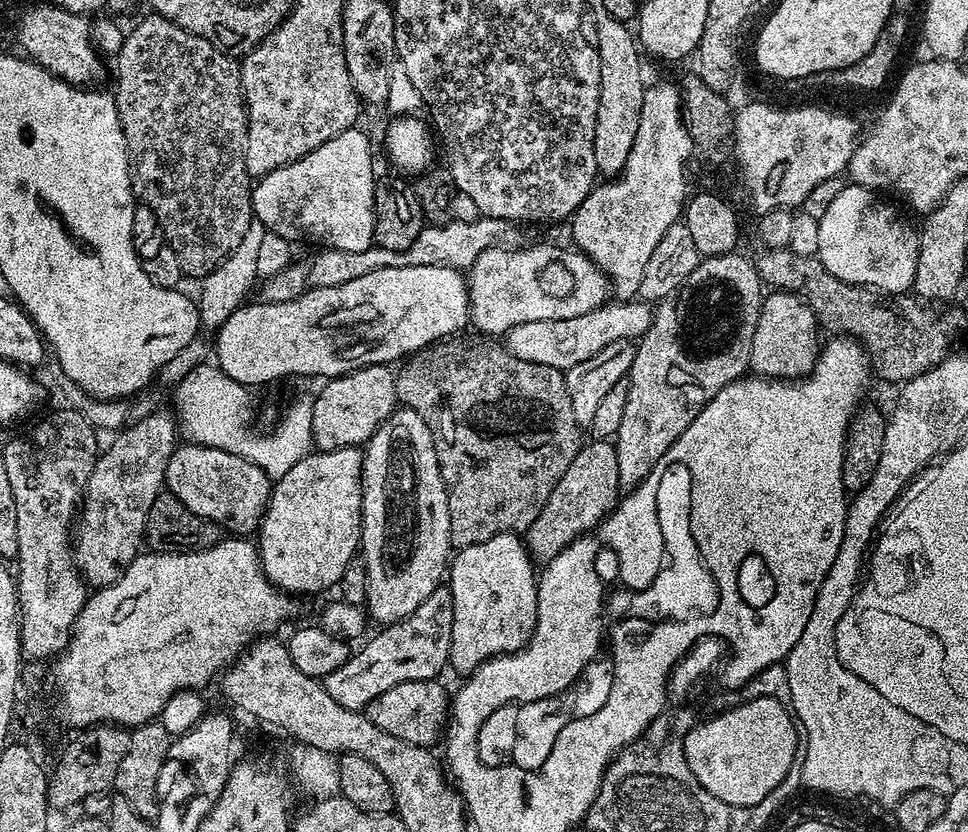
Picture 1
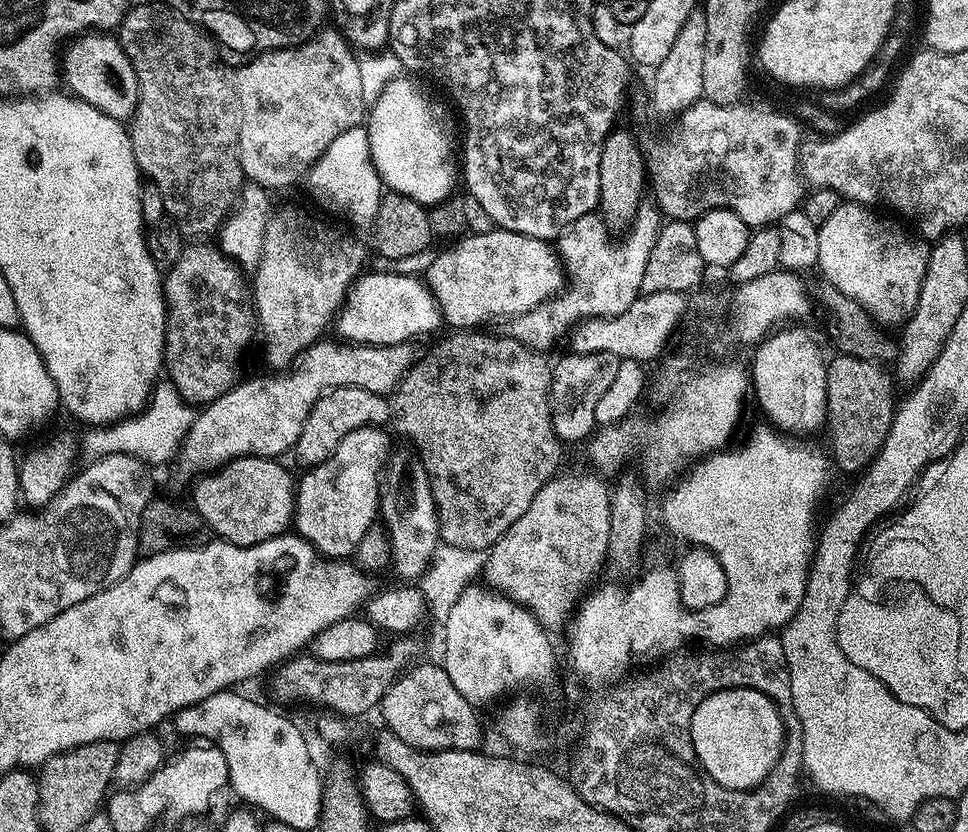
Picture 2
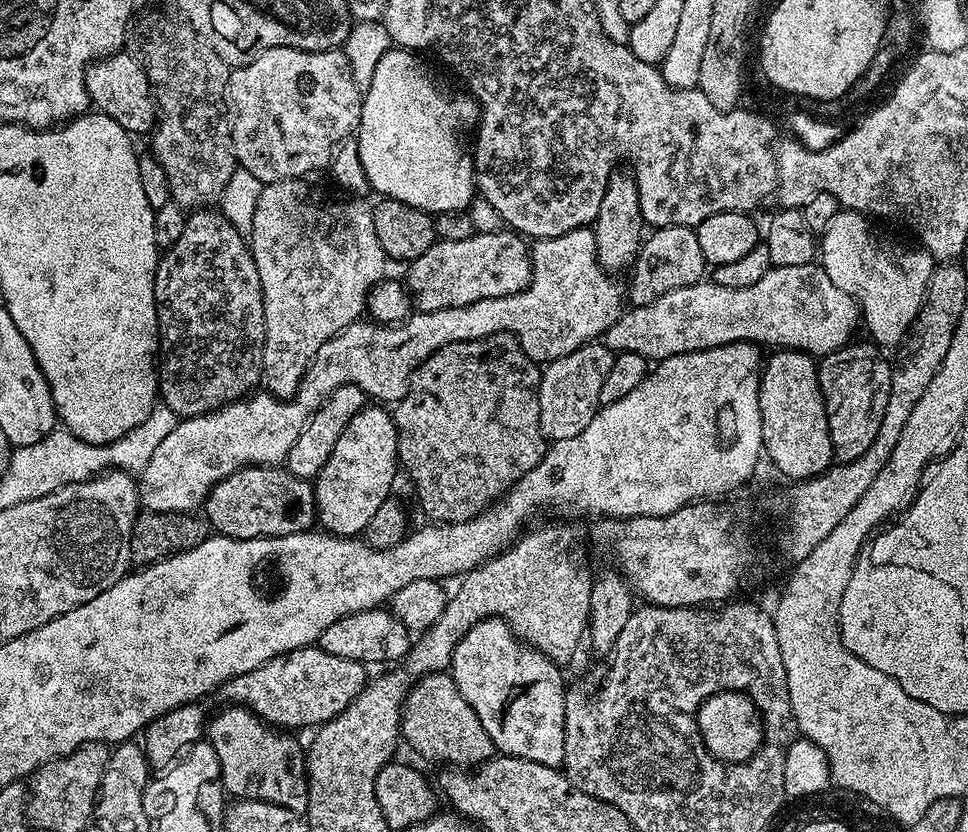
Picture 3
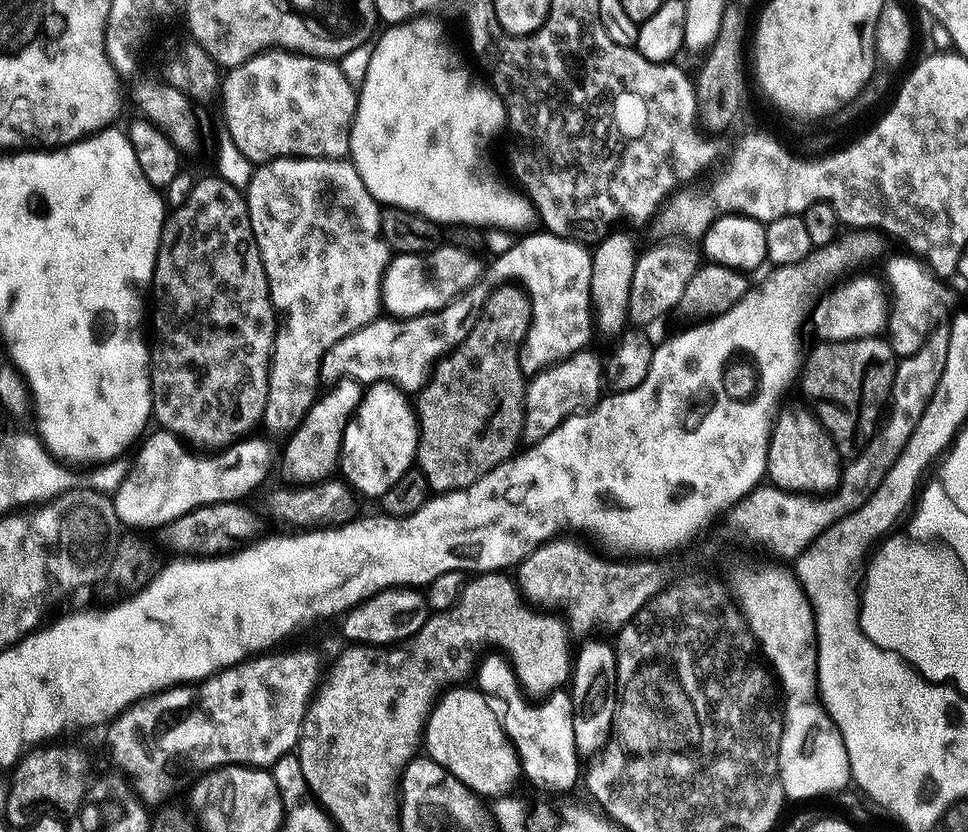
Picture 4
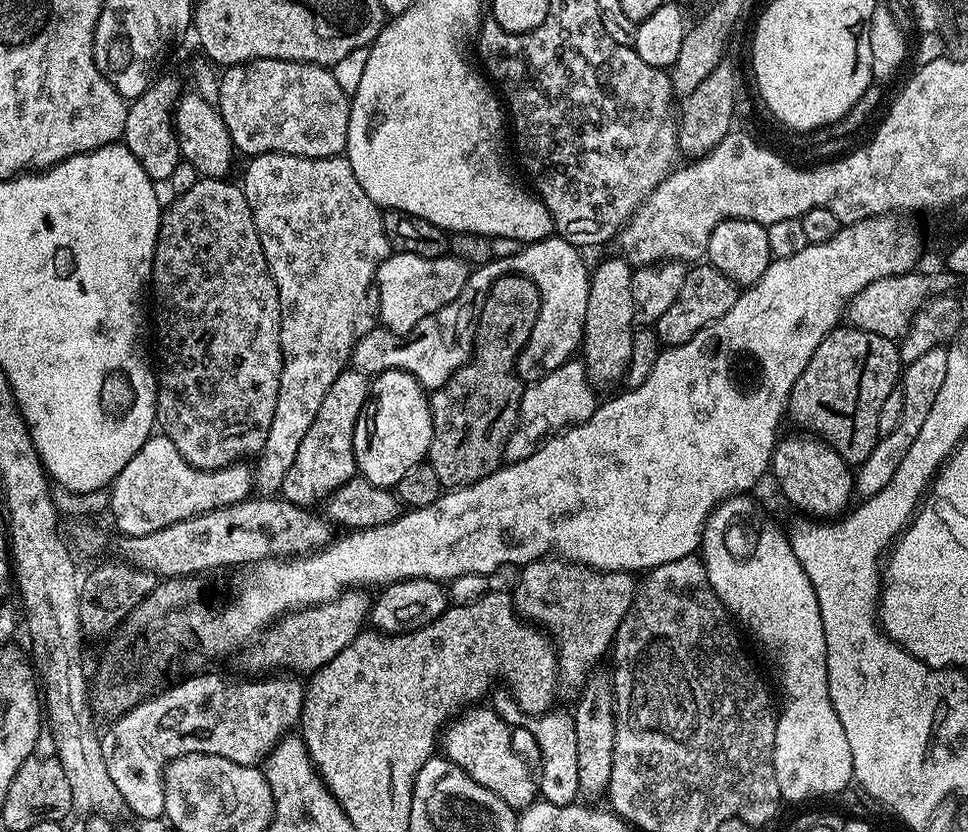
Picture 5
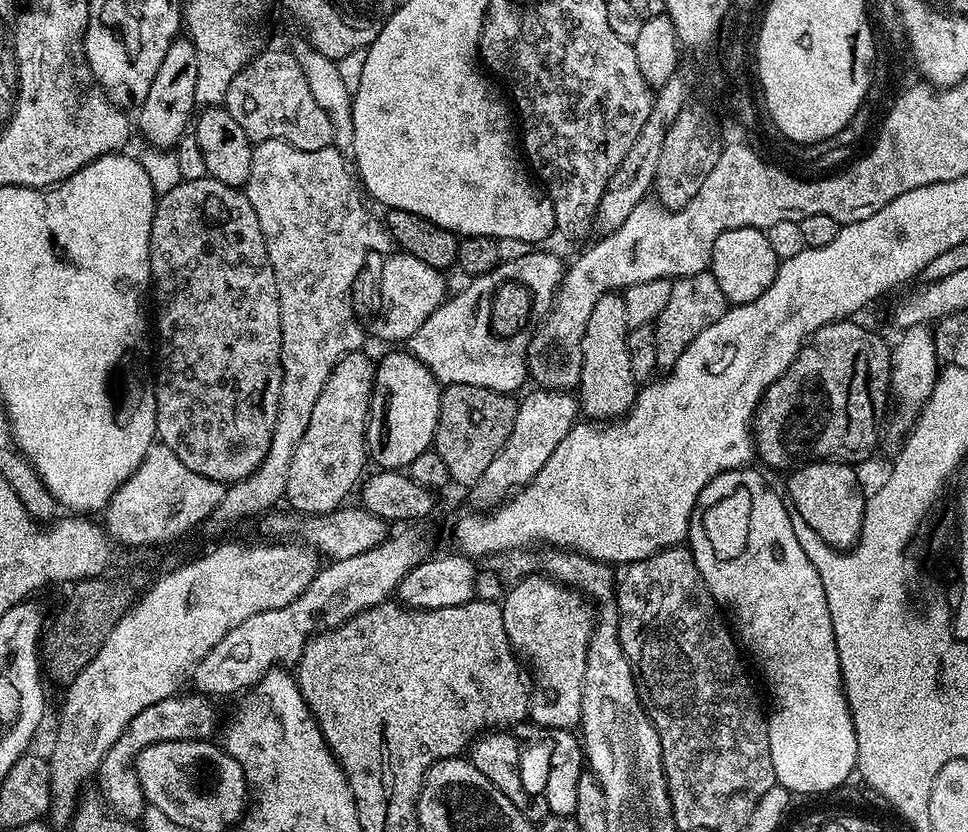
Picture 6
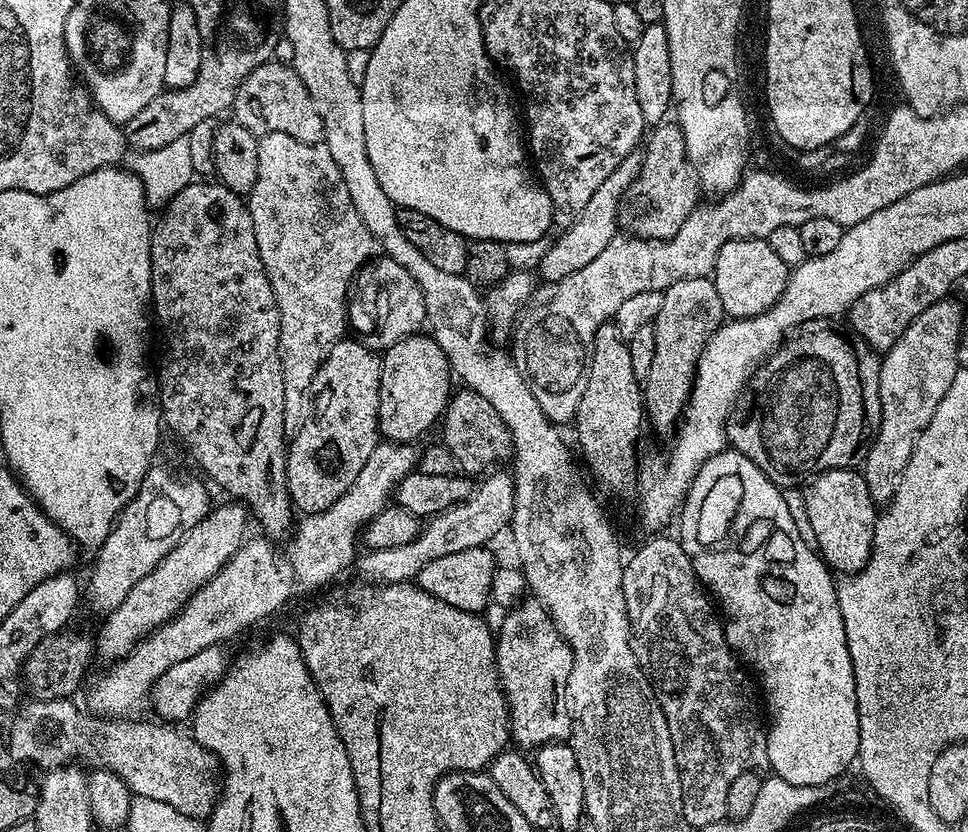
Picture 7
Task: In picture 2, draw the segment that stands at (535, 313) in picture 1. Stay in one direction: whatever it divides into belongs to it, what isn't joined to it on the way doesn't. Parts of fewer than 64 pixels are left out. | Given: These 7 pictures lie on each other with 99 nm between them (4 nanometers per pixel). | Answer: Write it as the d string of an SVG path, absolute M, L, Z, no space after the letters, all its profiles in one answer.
M492 230L496 232L480 232L477 236L473 234L465 235L463 238L455 241L456 248L450 248L446 252L440 252L437 255L435 262L428 268L426 273L426 283L432 291L432 295L436 297L436 301L440 306L440 313L445 325L449 324L449 329L452 330L472 330L477 326L484 326L487 320L500 320L503 316L507 318L515 318L521 316L524 312L531 311L539 304L543 304L547 300L551 300L565 287L566 284L566 269L562 263L561 257L558 255L557 249L553 247L547 240L539 240L533 236L527 236L515 230Z

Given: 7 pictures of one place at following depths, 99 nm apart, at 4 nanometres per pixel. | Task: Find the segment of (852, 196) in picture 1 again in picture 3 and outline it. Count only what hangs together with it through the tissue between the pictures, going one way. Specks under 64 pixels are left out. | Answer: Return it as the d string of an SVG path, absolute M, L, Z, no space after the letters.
M841 210L822 234L818 260L826 274L830 274L830 282L858 301L863 323L868 323L868 332L873 336L869 337L877 345L892 350L908 335L920 313L934 261L924 248L907 248L904 244L875 236L867 223L869 221L861 213Z

